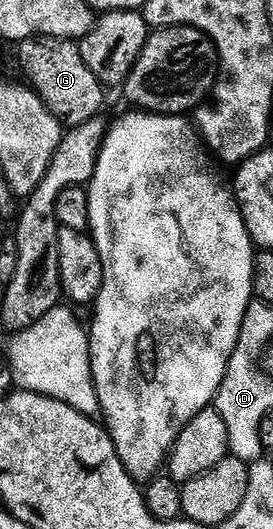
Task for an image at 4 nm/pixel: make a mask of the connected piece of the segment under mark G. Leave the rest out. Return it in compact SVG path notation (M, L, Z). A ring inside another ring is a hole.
M26 38L18 43L19 64L28 78L30 89L38 94L47 111L59 119L64 127L74 128L100 117L103 110L105 88L89 72L89 64L79 51L78 41L69 38Z

